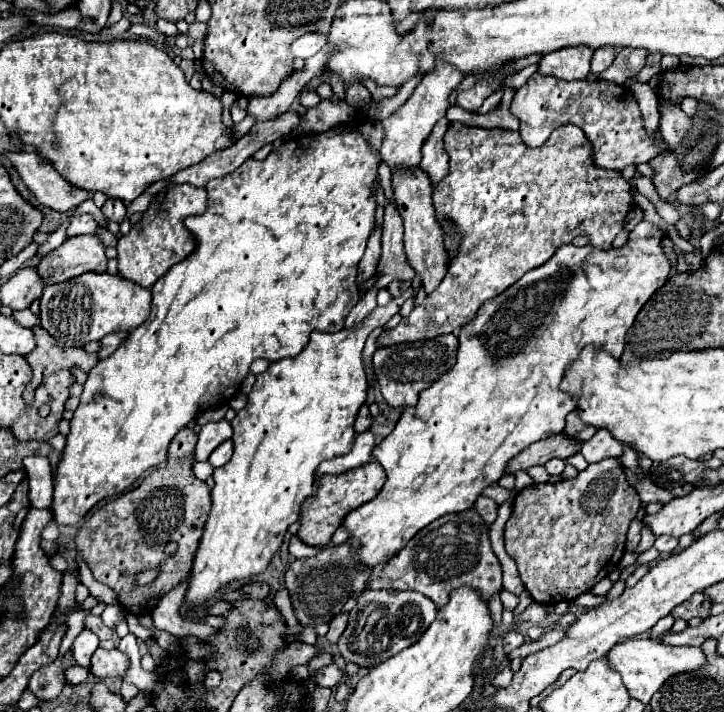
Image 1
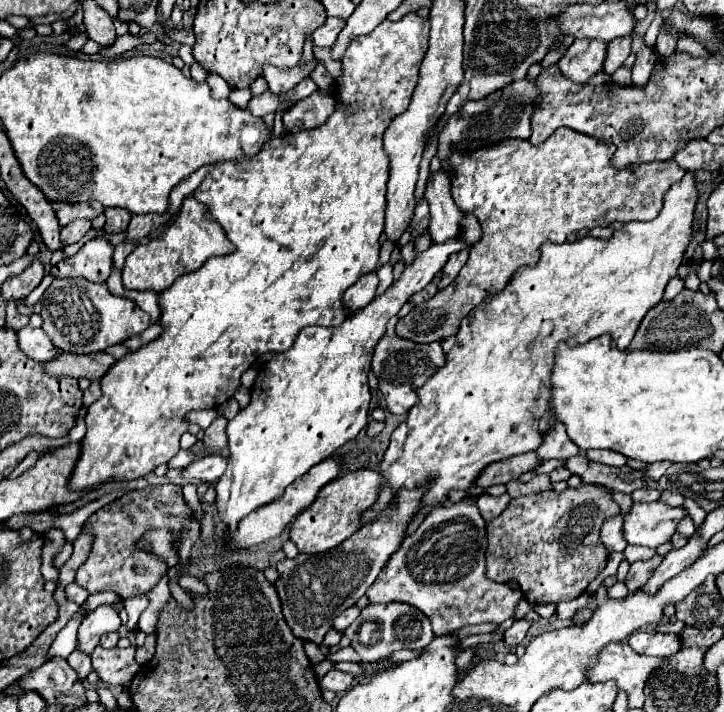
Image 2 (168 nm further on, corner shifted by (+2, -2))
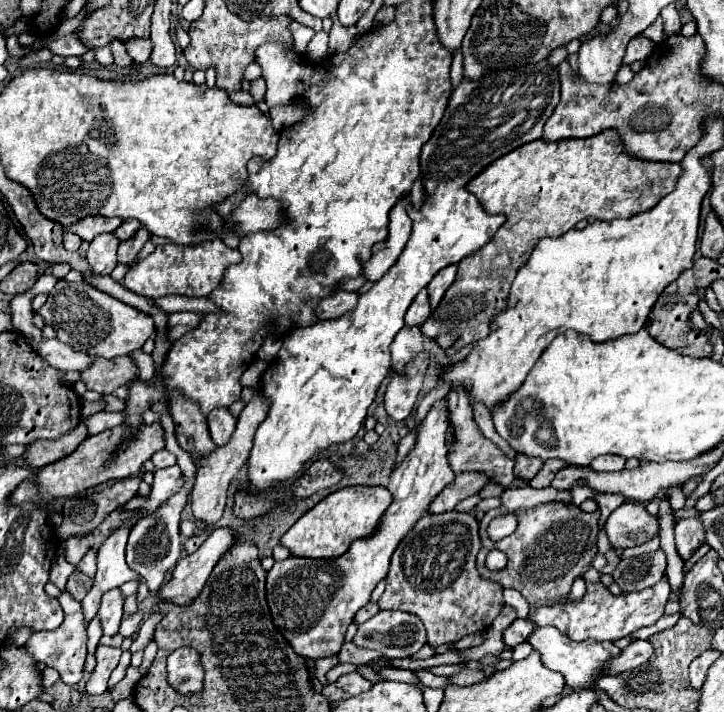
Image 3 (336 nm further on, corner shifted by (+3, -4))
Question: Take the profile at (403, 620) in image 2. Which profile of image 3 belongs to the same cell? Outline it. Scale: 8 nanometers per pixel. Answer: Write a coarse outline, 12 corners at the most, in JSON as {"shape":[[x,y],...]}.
{"shape":[[378,612],[354,644],[384,658],[414,656],[426,642],[406,612]]}

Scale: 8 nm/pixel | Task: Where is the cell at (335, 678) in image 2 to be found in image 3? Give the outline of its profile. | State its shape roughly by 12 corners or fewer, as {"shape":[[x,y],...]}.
{"shape":[[358,672],[340,676],[336,686],[346,696],[368,692],[374,684]]}

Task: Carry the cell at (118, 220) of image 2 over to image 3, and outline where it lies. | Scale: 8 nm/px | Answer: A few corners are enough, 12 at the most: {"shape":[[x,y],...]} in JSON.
{"shape":[[124,220],[114,234],[118,240],[130,240],[138,228],[138,220]]}

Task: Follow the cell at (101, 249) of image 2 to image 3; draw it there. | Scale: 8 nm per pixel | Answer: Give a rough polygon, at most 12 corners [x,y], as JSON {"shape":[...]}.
{"shape":[[100,234],[90,242],[88,264],[94,274],[116,268],[120,240]]}

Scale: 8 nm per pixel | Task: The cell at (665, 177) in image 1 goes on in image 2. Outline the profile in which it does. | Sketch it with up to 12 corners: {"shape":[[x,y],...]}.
{"shape":[[571,128],[451,150],[451,194],[481,224],[437,312],[435,342],[541,246],[653,220],[673,160],[615,170]]}

